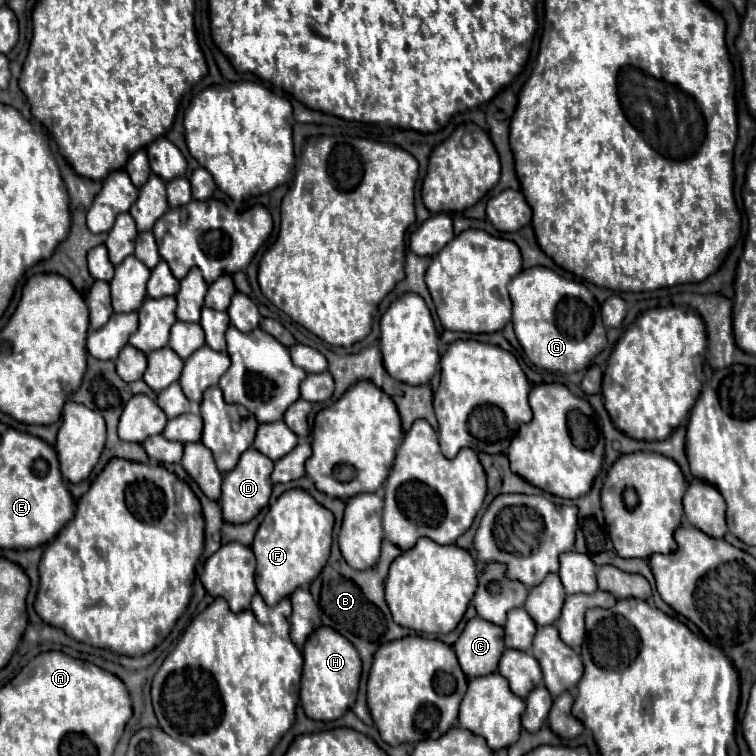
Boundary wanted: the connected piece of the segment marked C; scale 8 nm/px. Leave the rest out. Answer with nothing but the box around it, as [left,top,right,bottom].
[453,616,505,678]

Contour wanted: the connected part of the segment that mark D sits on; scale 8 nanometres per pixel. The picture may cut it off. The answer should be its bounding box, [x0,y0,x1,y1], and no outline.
[221,448,273,524]

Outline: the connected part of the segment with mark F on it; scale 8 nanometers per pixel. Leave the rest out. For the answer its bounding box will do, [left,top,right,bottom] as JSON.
[251,488,333,606]

